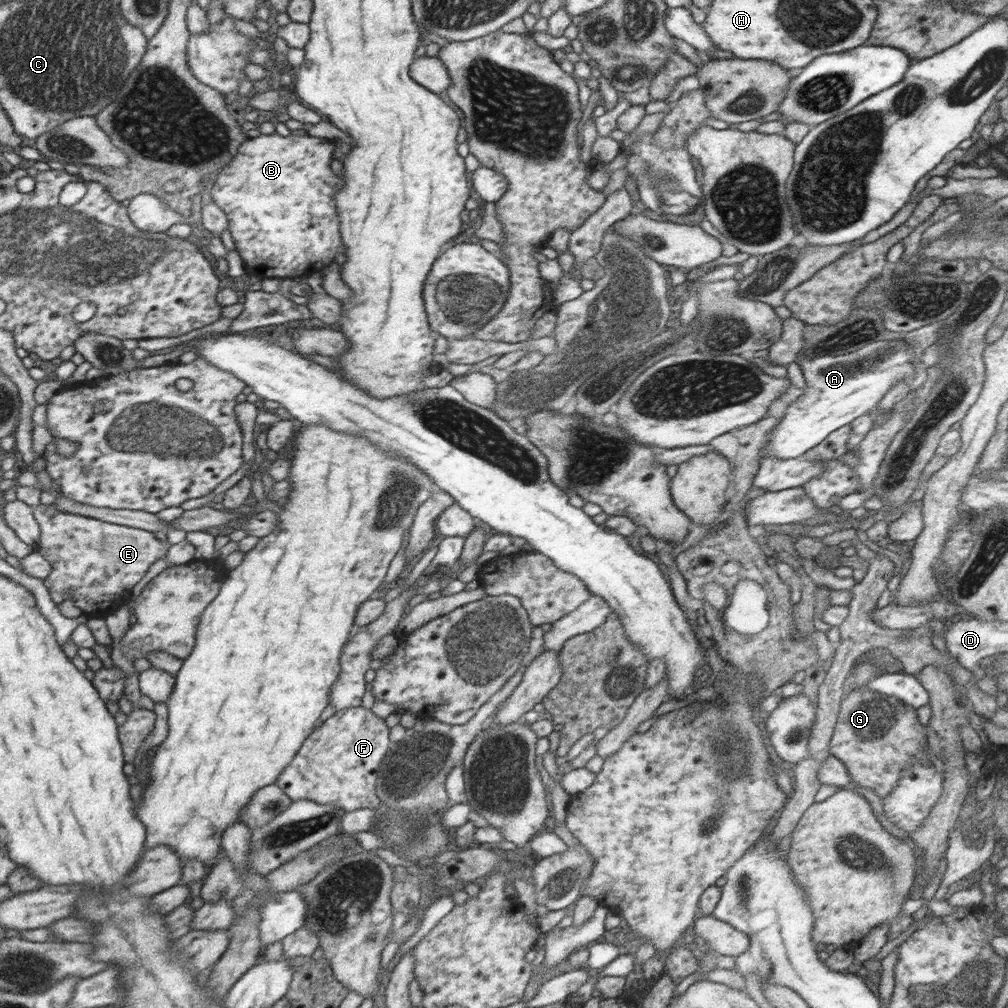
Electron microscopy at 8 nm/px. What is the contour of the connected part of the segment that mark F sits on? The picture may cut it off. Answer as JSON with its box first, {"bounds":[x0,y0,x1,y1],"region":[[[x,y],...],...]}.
{"bounds":[275,707,393,813],"region":[[[346,707],[339,710],[316,727],[303,742],[292,762],[280,773],[275,782],[291,801],[310,800],[320,805],[328,805],[344,809],[346,813],[359,809],[377,809],[381,801],[377,797],[378,769],[393,743],[388,739],[389,726],[385,719],[372,713],[370,709]]]}

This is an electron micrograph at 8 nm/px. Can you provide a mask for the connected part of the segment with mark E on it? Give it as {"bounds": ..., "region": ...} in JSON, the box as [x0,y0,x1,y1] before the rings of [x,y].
{"bounds":[33,504,172,614],"region":[[[54,504],[37,505],[33,515],[40,528],[40,541],[34,550],[52,564],[50,575],[43,579],[52,601],[58,605],[70,596],[74,607],[84,614],[111,609],[118,598],[126,598],[150,564],[166,559],[172,546],[168,540],[162,546],[150,531],[62,512]]]}

